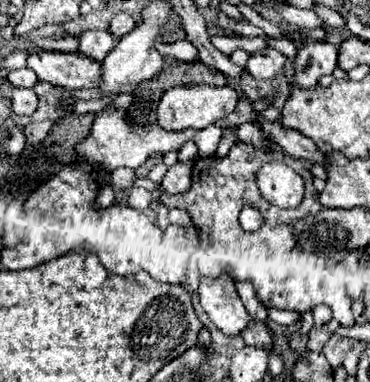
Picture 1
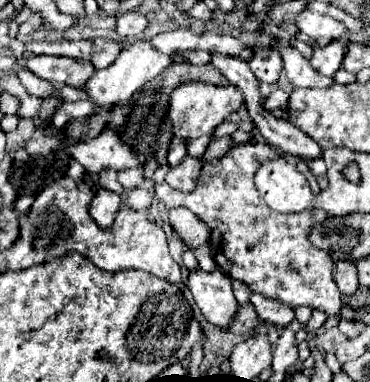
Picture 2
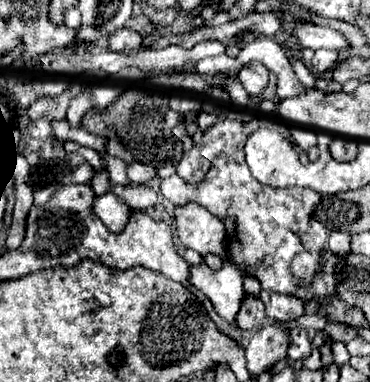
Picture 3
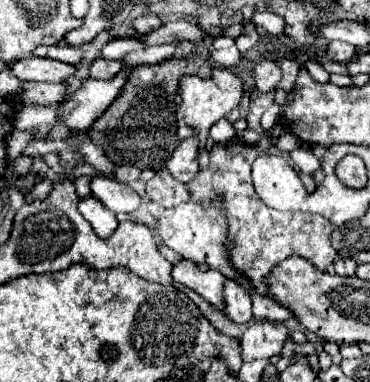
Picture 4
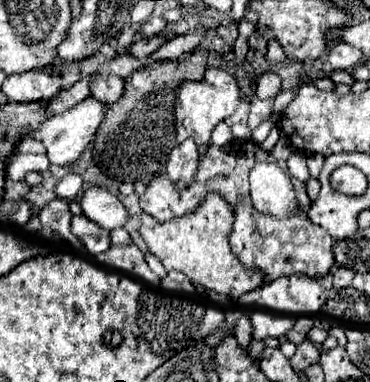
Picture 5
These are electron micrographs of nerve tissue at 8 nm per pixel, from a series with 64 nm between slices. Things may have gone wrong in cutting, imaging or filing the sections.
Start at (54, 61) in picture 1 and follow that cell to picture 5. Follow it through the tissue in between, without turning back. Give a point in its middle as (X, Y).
(23, 88)

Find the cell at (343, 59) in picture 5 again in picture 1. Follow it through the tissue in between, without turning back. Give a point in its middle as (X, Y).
(316, 60)

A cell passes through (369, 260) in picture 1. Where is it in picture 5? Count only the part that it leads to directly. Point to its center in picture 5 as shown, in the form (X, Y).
(365, 283)

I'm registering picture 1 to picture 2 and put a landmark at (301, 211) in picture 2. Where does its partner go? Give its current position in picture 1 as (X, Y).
(296, 210)

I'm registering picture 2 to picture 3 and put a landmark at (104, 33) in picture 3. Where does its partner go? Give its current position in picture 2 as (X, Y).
(117, 18)

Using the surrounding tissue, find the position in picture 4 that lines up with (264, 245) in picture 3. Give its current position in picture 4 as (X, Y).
(253, 248)

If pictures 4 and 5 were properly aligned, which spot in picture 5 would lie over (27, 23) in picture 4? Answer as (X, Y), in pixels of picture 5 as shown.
(23, 35)

